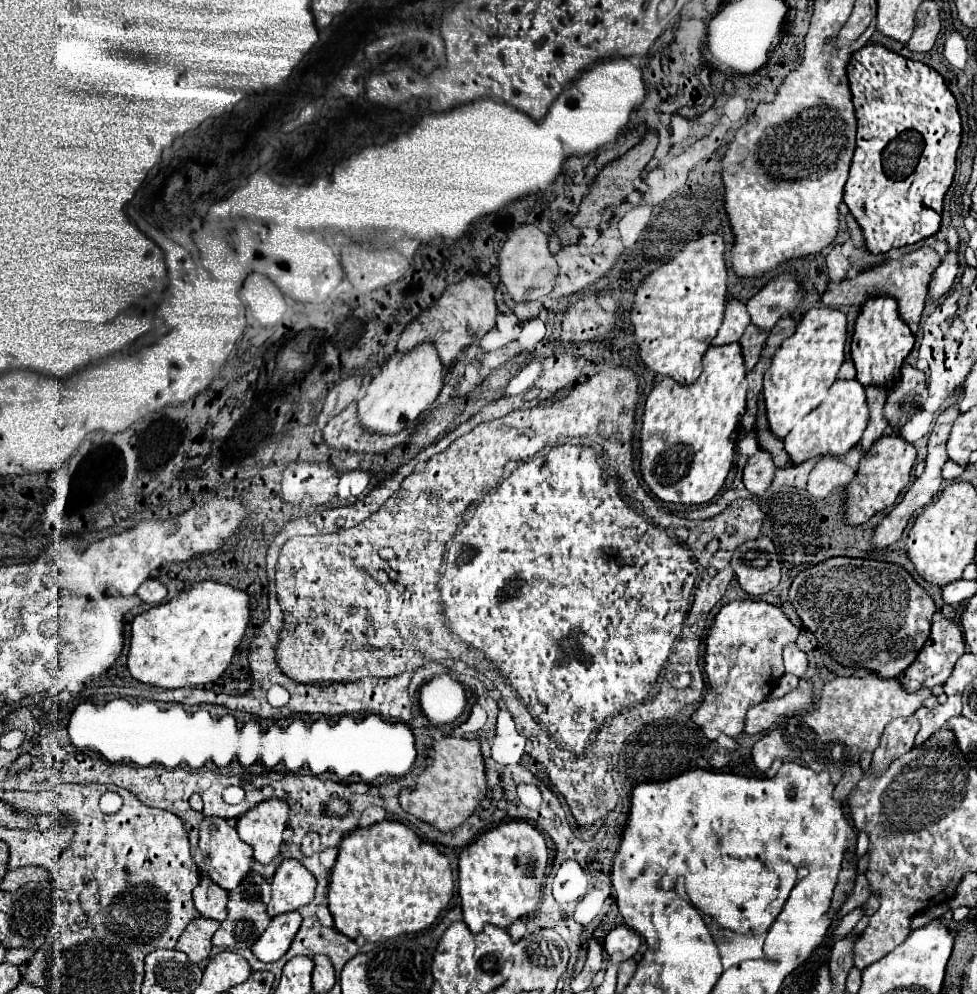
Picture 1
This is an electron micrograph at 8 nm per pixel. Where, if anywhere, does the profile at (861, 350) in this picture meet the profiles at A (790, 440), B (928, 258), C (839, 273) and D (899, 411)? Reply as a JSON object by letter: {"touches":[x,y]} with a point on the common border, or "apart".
{"A":{"touches":[860,382]},"B":{"touches":[897,309]},"C":"apart","D":{"touches":[898,376]}}

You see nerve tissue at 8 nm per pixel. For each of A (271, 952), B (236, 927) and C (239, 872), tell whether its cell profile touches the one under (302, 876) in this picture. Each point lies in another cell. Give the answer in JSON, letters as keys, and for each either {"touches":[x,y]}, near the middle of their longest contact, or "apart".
{"A":{"touches":[284,912]},"B":{"touches":[269,900]},"C":"apart"}

